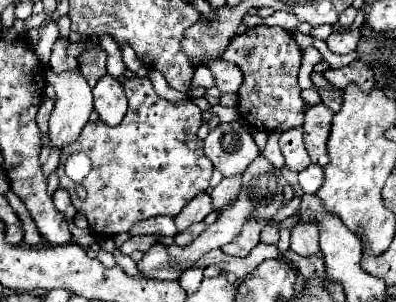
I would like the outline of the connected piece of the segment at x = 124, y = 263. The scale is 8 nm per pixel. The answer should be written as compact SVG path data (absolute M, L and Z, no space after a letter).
M115 249L115 251L113 251L113 255L115 255L117 265L119 265L123 271L127 271L129 275L141 275L141 273L139 273L139 269L137 269L137 265L135 265L135 261L133 261L131 257L123 255L119 249Z

